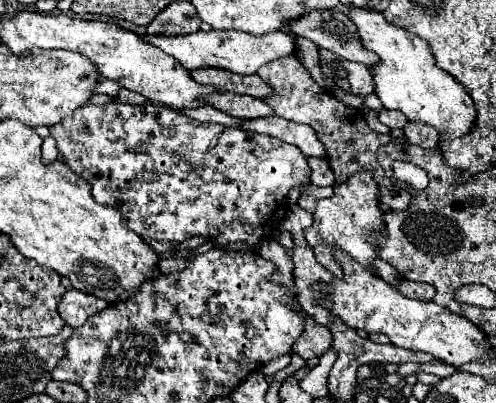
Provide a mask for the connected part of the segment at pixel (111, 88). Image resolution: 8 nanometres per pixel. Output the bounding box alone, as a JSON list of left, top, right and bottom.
[94,79,120,97]

